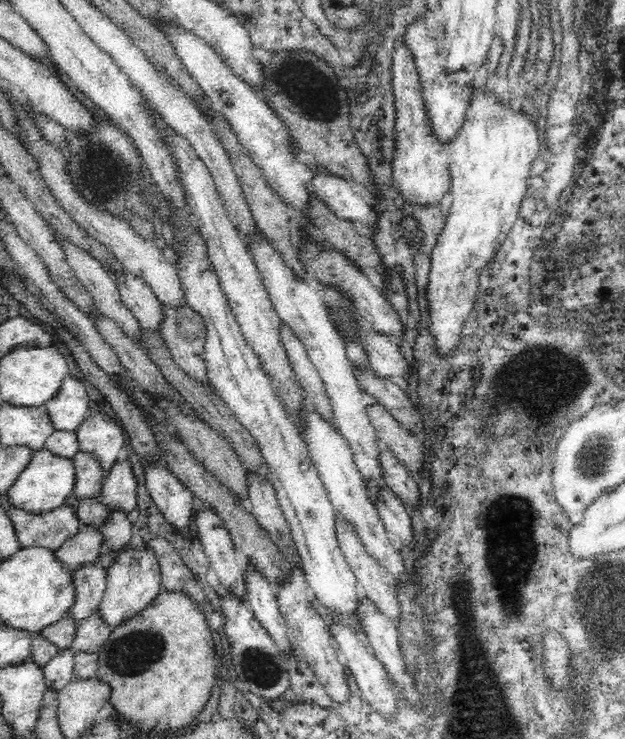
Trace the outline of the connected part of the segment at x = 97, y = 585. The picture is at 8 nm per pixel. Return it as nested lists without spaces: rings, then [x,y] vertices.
[[[90,562],[72,575],[77,595],[74,606],[70,608],[69,616],[79,624],[82,620],[93,616],[102,603],[107,587],[107,569],[96,567]]]

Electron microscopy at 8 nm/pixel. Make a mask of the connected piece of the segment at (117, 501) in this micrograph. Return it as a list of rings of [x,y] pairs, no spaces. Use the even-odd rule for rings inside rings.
[[[117,463],[107,472],[98,501],[110,511],[130,513],[137,506],[138,482],[131,463]]]

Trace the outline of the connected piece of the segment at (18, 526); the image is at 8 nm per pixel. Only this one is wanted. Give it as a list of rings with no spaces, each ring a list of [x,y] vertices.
[[[66,504],[46,513],[28,513],[11,507],[6,511],[22,548],[61,548],[82,528],[77,513]]]

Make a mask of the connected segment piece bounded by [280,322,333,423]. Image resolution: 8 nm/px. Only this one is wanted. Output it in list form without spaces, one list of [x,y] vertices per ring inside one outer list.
[[[286,323],[280,326],[281,343],[285,353],[289,356],[289,363],[292,365],[298,382],[306,393],[306,404],[316,409],[324,419],[333,422],[333,408],[327,393],[324,381],[319,375],[318,369],[308,356],[304,343]]]

